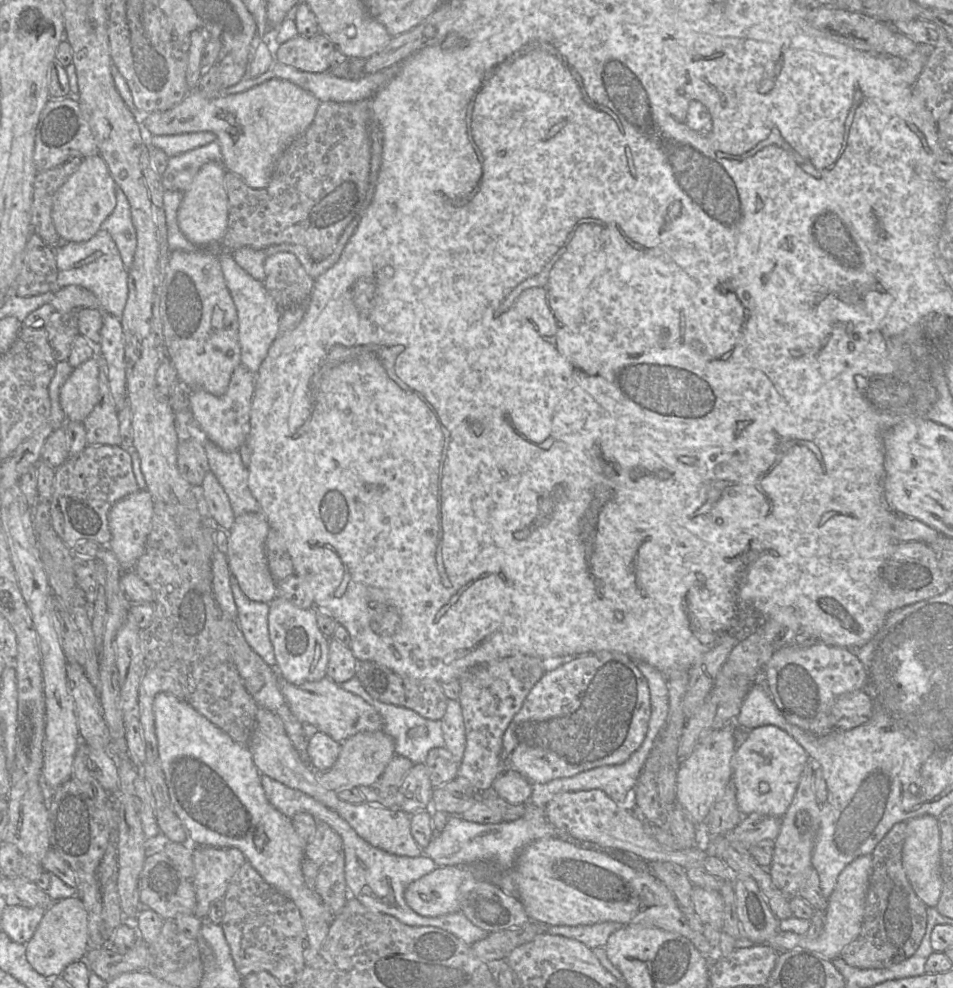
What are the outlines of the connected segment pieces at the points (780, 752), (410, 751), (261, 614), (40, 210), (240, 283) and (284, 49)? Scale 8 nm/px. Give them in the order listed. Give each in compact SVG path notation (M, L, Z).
M775 725L749 730L745 742L736 748L732 761L731 782L741 814L781 818L794 798L807 759L805 749L785 730Z
M356 675L350 680L341 683L340 686L344 690L361 697L381 715L383 718L383 731L394 739L396 755L408 758L414 765L424 764L431 749L445 746L440 720L430 720L420 716L411 709L393 704L386 704L374 699L365 690Z
M232 575L230 583L237 607L236 623L250 647L274 668L276 660L268 630L269 603L248 599Z
M72 158L55 168L38 172L35 178L31 206L32 231L51 248L63 243L51 217L54 195L76 172L81 161L81 158Z
M223 249L219 261L227 288L237 309L241 362L251 372L258 372L268 355L271 345L282 333L280 330L282 311L278 308L272 296L267 292L263 283L254 279L240 267L233 258L232 253Z
M322 33L312 37L298 34L278 47L275 60L305 72L325 73L331 67L330 55L335 49Z

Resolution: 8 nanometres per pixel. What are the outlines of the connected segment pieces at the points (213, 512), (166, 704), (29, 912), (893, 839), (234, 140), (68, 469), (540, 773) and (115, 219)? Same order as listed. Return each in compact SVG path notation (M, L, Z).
M211 471L206 473L201 484L201 489L208 513L221 528L226 529L225 544L227 546L229 530L236 519L229 498Z
M158 693L153 702L158 753L172 807L185 826L191 843L202 846L237 848L263 879L291 899L298 907L305 927L305 963L317 955L334 914L304 878L302 863L307 842L297 834L292 818L273 807L267 800L261 784L261 773L247 746L236 743L226 732L196 711L186 700L168 693Z
M6 906L1 917L2 932L13 941L28 943L47 909L42 907Z
M907 821L896 823L877 844L872 855L872 870L866 897L864 917L859 935L846 945L840 957L850 966L861 969L882 969L911 957L919 948L927 927L927 906L916 895L903 866L902 850Z
M274 78L238 94L213 98L192 90L173 108L146 114L143 123L154 135L215 133L220 141L225 169L240 176L250 187L260 189L270 182L284 150L310 127L320 103L299 86Z
M87 445L77 455L70 456L56 469L50 497L50 513L53 529L65 545L72 549L80 541L94 541L100 546L108 546L111 533L108 514L120 499L137 491L138 484L132 468L131 454L121 446Z
M601 651L552 665L534 685L503 734L507 770L523 775L532 785L571 777L599 766L621 764L642 744L651 715L646 678L627 655Z
M116 186L116 206L113 212L104 220L101 229L112 236L123 260L129 268L133 262L137 247L137 234L131 217L131 207L127 196Z

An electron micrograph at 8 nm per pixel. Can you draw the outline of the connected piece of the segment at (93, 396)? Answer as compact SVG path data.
M93 357L72 372L60 388L60 405L67 421L83 422L98 398L99 359Z

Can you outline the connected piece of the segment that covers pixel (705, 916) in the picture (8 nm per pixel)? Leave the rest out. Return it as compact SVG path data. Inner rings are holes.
M694 886L692 893L691 893L691 897L692 897L693 909L694 909L695 913L697 914L697 916L699 917L699 919L701 920L701 922L703 924L710 924L716 929L721 927L722 932L724 932L723 931L723 927L724 927L724 902L723 902L723 898L722 898L720 892L715 891L715 890L707 890L707 889L703 889L703 888Z

